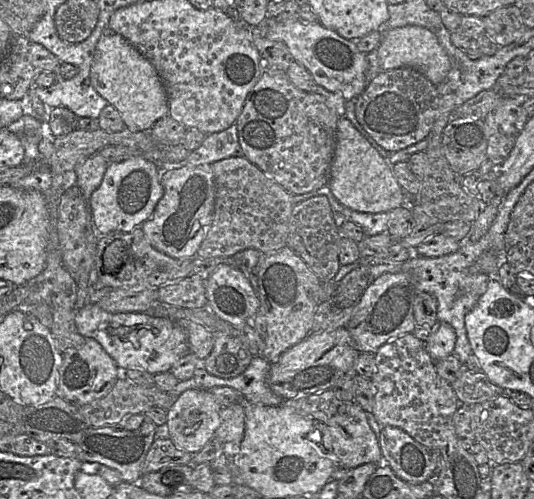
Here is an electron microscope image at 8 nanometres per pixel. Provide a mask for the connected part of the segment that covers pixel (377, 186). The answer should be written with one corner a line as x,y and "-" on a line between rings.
340,117
337,142
331,164
328,186
345,207
362,213
390,212
404,203
404,191
397,182
392,166
360,135
352,123

